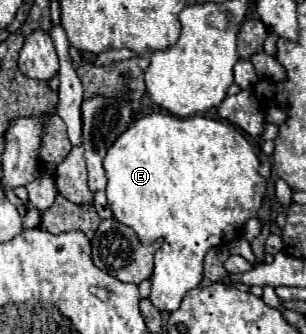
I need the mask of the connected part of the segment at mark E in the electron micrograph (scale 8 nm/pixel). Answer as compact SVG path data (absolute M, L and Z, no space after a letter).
M137 111L135 117L133 117L133 123L115 139L115 143L107 149L107 155L105 155L105 161L103 161L103 167L105 167L105 173L107 173L107 201L109 201L109 207L113 211L113 217L131 227L137 237L141 239L141 243L149 245L153 243L155 239L165 239L163 247L155 253L155 271L153 271L153 277L151 277L151 295L149 299L153 301L153 305L159 309L159 311L175 311L183 299L183 295L191 289L197 287L197 283L203 279L203 257L205 253L215 247L215 245L221 245L221 243L229 243L231 239L239 237L239 233L243 231L245 223L257 215L257 209L261 207L261 201L265 197L265 191L267 191L267 181L257 173L259 169L259 159L251 147L251 143L243 137L243 133L231 125L231 123L223 123L223 121L217 121L217 119L209 119L209 117L203 117L203 115L191 115L191 117L177 117L177 115L171 115L167 111L151 111L151 113L145 113L145 111Z

